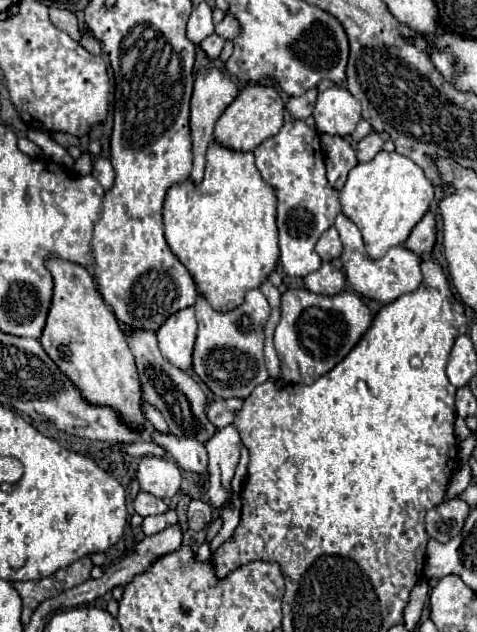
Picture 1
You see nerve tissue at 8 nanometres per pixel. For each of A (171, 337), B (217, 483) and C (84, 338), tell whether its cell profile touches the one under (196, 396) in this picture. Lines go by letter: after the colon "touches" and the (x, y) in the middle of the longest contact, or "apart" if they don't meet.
A: touches (165, 357)
B: touches (211, 437)
C: touches (134, 360)

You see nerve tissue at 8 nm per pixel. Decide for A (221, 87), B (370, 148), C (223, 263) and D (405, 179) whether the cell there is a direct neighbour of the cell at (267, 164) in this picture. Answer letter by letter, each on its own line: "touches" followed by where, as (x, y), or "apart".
A: apart
B: apart
C: touches (276, 204)
D: touches (339, 201)

